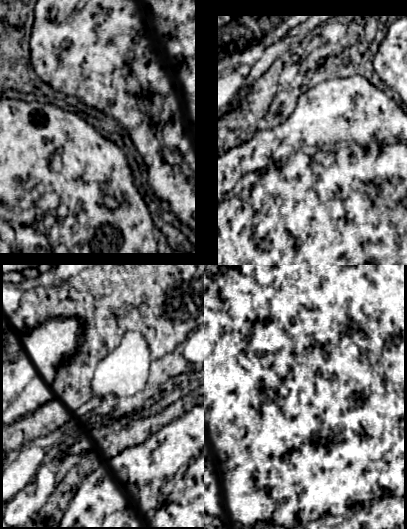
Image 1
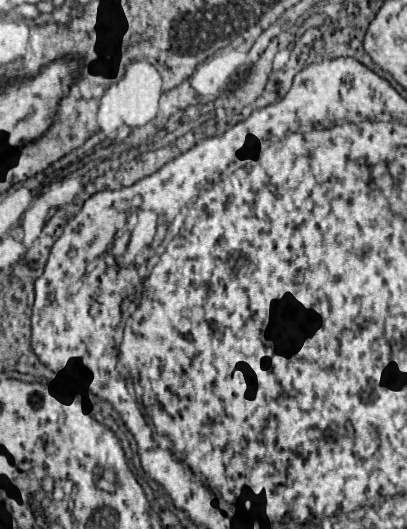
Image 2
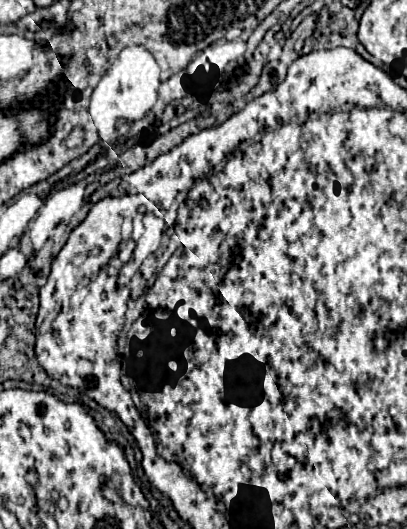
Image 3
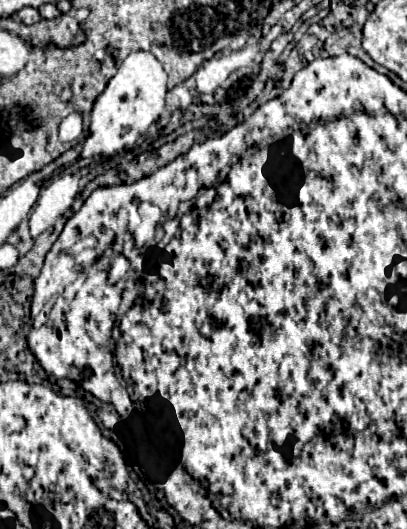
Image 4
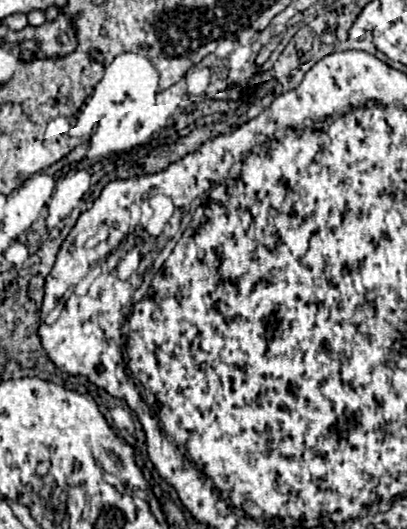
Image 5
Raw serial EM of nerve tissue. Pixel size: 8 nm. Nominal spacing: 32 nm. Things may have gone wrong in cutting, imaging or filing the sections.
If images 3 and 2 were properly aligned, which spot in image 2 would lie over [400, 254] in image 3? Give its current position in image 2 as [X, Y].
[405, 263]

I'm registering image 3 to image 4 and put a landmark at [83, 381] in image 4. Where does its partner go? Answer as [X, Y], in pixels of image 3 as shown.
[88, 390]

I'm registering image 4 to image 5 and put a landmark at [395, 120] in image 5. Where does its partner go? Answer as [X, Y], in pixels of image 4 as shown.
[383, 125]

